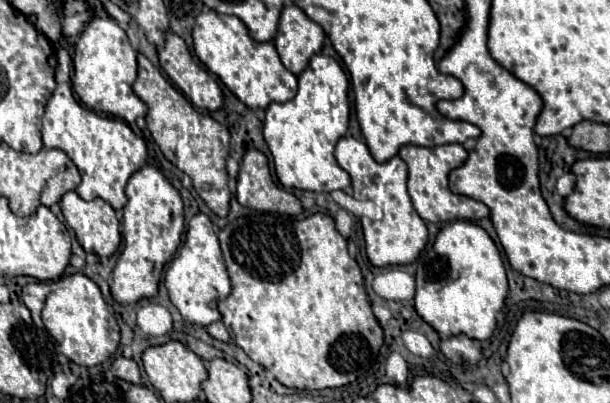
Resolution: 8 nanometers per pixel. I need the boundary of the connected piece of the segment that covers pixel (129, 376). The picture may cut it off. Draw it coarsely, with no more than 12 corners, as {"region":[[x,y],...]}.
{"region":[[117,358],[113,374],[131,384],[141,384],[141,372],[135,360]]}

